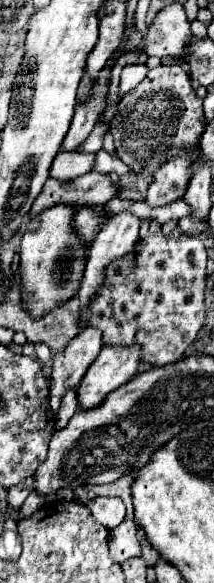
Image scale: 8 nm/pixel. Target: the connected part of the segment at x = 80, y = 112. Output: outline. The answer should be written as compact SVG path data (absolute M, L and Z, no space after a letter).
M126 32L126 38L120 42L120 46L116 48L116 54L112 54L112 58L108 60L108 66L104 66L104 70L100 72L100 78L96 78L96 82L92 84L92 92L90 92L90 98L86 102L82 102L80 106L76 106L76 112L74 112L74 118L72 118L72 124L70 124L70 130L62 142L64 150L66 152L72 152L72 150L78 150L78 146L88 138L88 134L92 132L92 128L96 126L100 114L104 112L106 108L106 98L108 98L108 86L110 86L110 70L112 66L116 64L116 60L130 50L130 44L128 44L128 32Z

